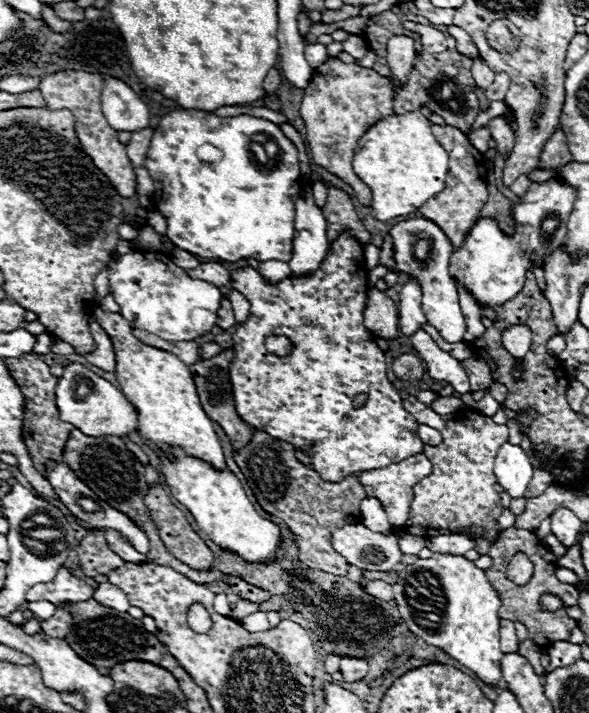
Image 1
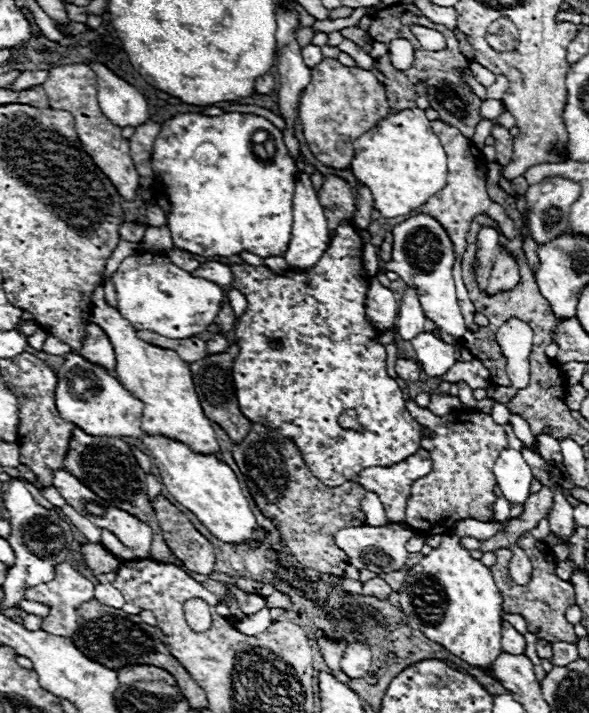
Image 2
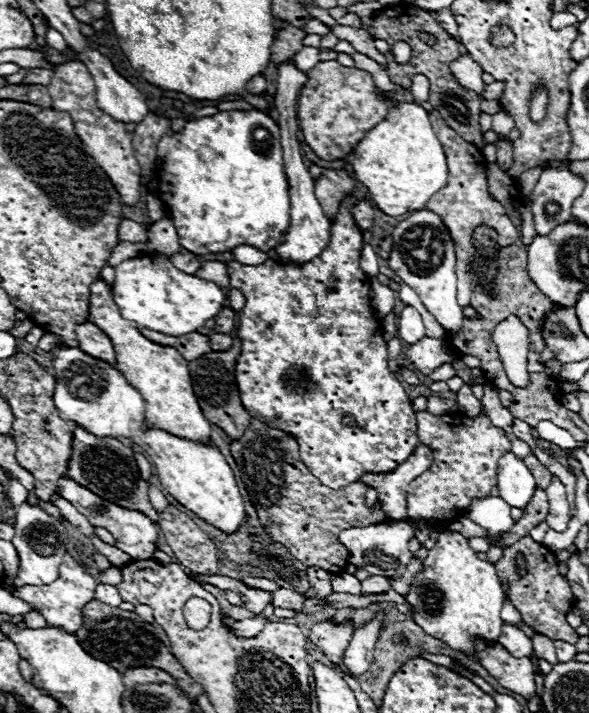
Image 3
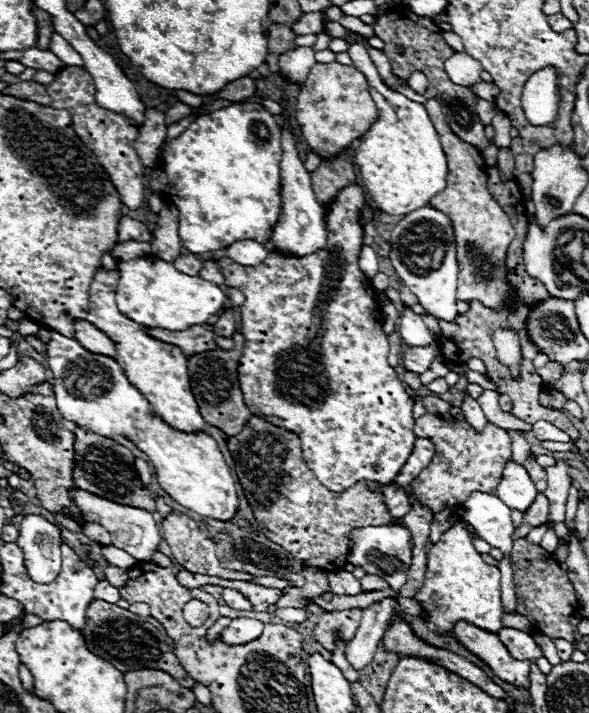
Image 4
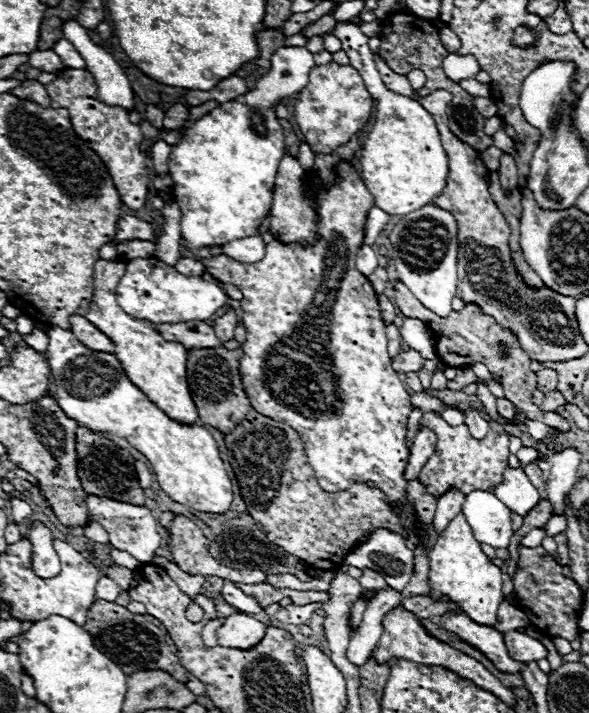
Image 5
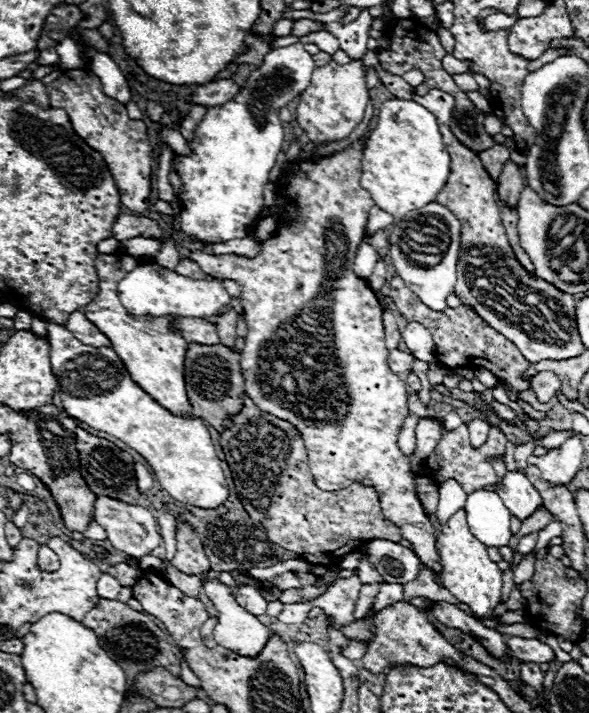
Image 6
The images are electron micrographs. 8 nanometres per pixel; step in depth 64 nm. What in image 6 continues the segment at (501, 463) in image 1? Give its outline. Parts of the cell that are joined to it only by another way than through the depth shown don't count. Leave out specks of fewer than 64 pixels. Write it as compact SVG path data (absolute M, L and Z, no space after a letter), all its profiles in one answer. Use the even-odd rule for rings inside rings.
M506 472L496 492L504 500L512 516L520 520L526 520L532 512L536 512L542 506L538 490L530 484L530 480L522 472Z

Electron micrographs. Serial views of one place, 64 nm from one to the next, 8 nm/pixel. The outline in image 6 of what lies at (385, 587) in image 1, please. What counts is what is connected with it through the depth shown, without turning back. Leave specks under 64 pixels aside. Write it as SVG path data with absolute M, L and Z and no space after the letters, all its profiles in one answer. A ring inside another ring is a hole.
M360 560L360 566L356 570L362 584L384 584L382 576L372 568L372 564L368 564L368 560Z

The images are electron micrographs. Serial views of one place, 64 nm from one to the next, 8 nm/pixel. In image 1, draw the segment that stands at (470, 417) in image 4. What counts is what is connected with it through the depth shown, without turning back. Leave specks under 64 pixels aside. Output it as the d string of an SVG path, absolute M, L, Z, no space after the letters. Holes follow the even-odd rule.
M416 330L412 336L410 336L410 342L412 346L422 354L422 358L426 360L428 364L428 374L434 378L434 380L442 380L442 382L448 382L456 392L460 394L466 394L470 392L470 384L468 384L468 374L462 366L462 360L456 360L452 358L450 354L442 352L434 340L424 332L424 330Z

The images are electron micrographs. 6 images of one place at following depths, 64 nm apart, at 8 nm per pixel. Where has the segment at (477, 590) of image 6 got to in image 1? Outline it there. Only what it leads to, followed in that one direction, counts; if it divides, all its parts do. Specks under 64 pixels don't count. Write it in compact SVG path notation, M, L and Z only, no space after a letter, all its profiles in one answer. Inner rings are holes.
M432 554L428 560L416 560L398 572L394 588L394 600L398 604L402 620L410 632L422 638L426 644L444 650L448 656L470 668L482 682L498 686L502 680L500 660L500 598L488 584L484 570L462 556Z

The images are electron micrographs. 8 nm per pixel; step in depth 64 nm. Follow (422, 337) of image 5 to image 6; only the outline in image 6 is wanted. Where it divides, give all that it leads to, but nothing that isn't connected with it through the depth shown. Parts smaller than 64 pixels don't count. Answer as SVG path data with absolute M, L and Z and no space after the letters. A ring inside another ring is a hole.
M408 322L402 330L402 342L418 360L436 362L434 340L432 340L432 334L428 332L428 328L424 328L424 324Z

